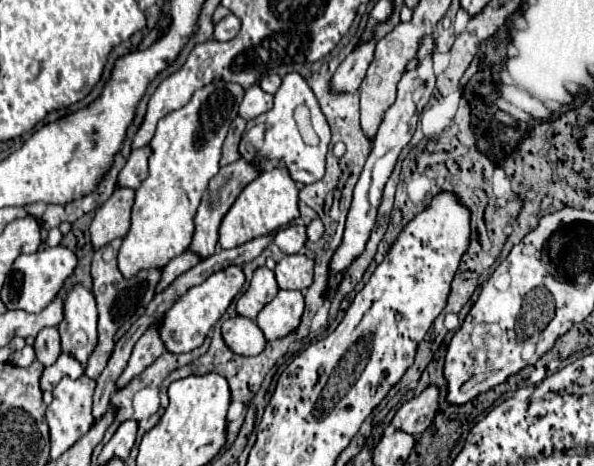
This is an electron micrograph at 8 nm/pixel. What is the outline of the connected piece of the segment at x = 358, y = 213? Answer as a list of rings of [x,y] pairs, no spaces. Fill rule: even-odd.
[[[425,37],[421,41],[421,51],[417,55],[419,59],[419,65],[417,69],[405,73],[397,85],[397,99],[395,103],[385,111],[385,119],[381,123],[381,131],[377,131],[377,137],[373,141],[373,149],[367,157],[367,163],[361,171],[361,177],[355,185],[355,191],[353,191],[353,203],[351,203],[351,209],[349,209],[349,215],[347,215],[347,225],[345,225],[345,233],[343,233],[343,241],[339,245],[339,249],[335,251],[335,255],[331,257],[331,263],[329,263],[329,283],[327,283],[327,293],[329,289],[335,285],[335,275],[337,273],[343,273],[349,269],[349,265],[365,251],[365,243],[375,227],[375,219],[377,219],[377,209],[381,205],[381,195],[383,195],[383,187],[389,179],[389,175],[393,173],[395,169],[395,163],[397,163],[397,157],[399,153],[403,151],[403,147],[411,141],[413,133],[415,133],[415,125],[419,121],[419,115],[423,111],[423,107],[427,105],[431,93],[433,93],[433,87],[435,87],[435,73],[433,73],[433,47],[435,47],[435,41],[431,37]]]

